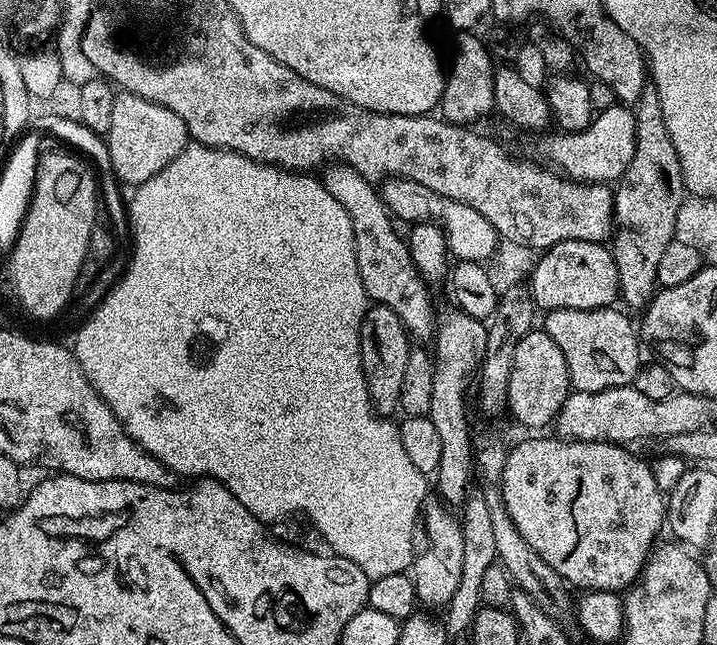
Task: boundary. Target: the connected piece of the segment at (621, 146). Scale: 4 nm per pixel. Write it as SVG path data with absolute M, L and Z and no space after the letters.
M619 102L606 110L596 112L593 120L580 132L560 132L540 144L540 152L553 169L559 170L567 179L579 180L589 184L608 184L619 181L630 166L630 158L634 158L634 142L636 141L636 114L631 107Z

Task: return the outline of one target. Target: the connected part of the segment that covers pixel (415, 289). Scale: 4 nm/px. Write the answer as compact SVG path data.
M343 162L333 165L333 168L323 169L322 182L326 190L330 190L342 206L346 206L346 214L350 214L350 226L354 226L354 254L364 293L369 301L394 310L415 339L417 336L420 340L431 341L434 336L434 312L432 316L432 300L428 297L430 288L414 266L407 243L391 229L392 216L384 204L383 195L377 185L367 180L358 169Z

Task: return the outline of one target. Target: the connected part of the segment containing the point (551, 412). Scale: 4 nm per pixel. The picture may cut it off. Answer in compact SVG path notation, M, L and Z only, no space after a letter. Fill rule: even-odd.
M533 330L518 342L518 350L514 350L514 370L510 370L510 386L508 387L507 411L524 428L544 428L555 421L556 415L562 410L562 406L568 401L570 395L570 381L566 360L554 338L543 330Z

